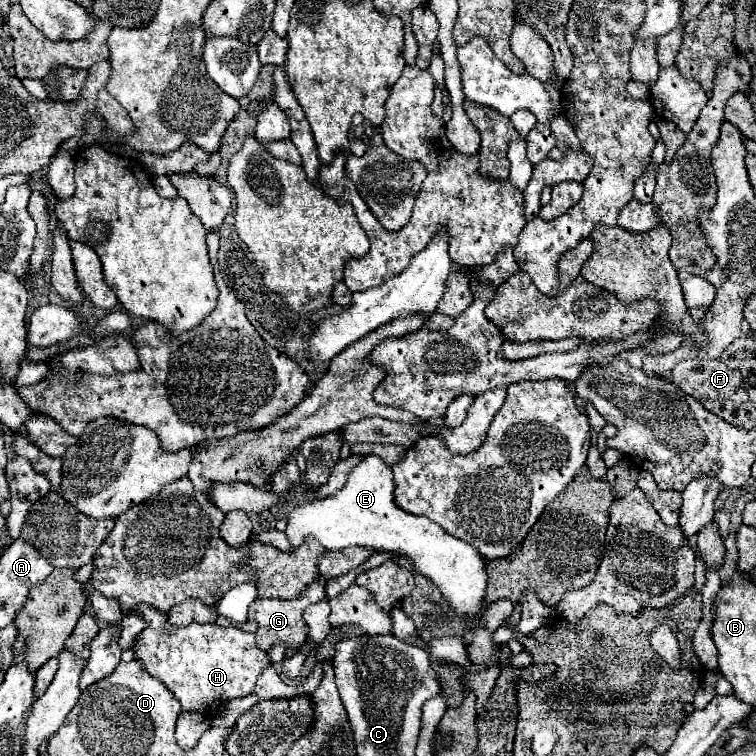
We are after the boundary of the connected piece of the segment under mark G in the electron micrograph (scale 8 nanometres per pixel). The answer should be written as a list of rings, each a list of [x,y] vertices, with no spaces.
[[[318,577],[314,579],[308,589],[304,589],[296,599],[256,599],[256,603],[250,605],[248,609],[248,619],[258,621],[258,631],[256,631],[256,643],[262,651],[268,651],[274,643],[284,643],[286,649],[298,649],[306,643],[308,639],[308,625],[302,619],[302,611],[308,605],[320,603],[326,599],[326,579]]]

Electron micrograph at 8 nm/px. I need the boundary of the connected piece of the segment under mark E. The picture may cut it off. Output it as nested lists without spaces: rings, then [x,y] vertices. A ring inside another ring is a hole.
[[[366,455],[350,471],[346,485],[336,495],[300,503],[288,513],[286,535],[288,535],[288,541],[292,543],[292,549],[298,549],[308,537],[314,537],[326,551],[340,551],[340,549],[358,545],[358,547],[370,547],[370,549],[376,549],[376,551],[390,551],[390,553],[396,553],[396,555],[404,555],[404,557],[414,561],[416,569],[422,575],[426,575],[428,579],[432,579],[440,587],[444,599],[450,601],[456,615],[460,615],[464,619],[474,619],[476,615],[480,615],[480,609],[482,609],[480,603],[484,599],[484,589],[486,589],[486,571],[484,571],[482,555],[476,549],[472,549],[468,543],[448,535],[432,519],[412,515],[412,513],[404,511],[402,507],[398,507],[396,501],[394,501],[394,489],[396,489],[396,485],[394,485],[392,469],[380,457]]]

